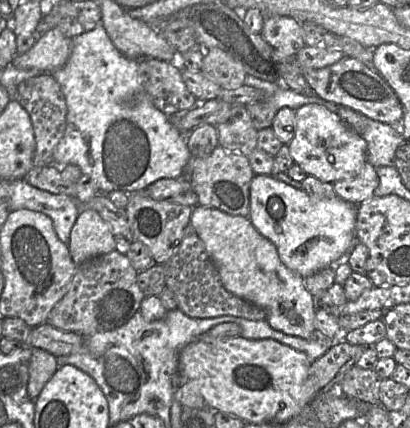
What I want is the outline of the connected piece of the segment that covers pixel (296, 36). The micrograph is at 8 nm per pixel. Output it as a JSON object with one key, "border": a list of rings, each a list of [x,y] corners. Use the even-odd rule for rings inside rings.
{"border":[[[289,16],[266,17],[260,34],[273,48],[295,56],[305,46],[301,23]]]}

